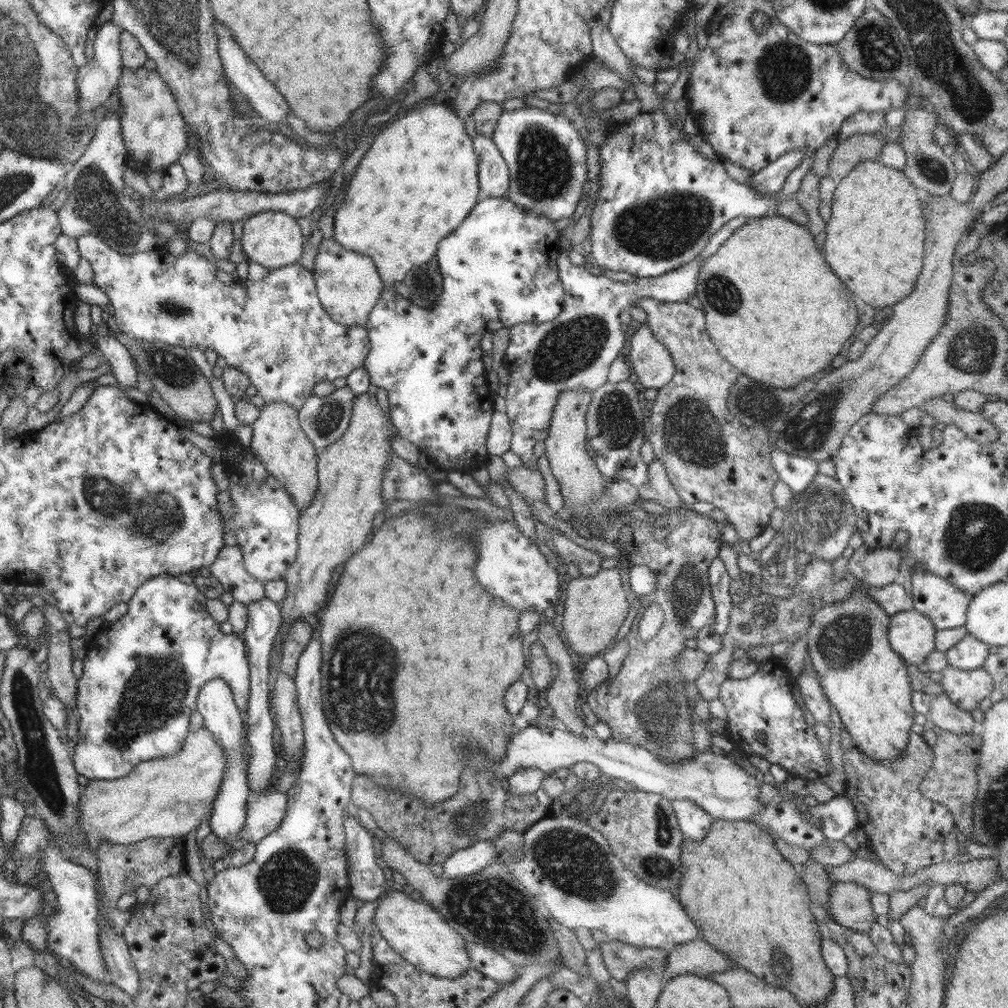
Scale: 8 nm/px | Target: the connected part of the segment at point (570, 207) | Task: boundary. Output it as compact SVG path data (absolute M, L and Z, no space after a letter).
M525 107L500 114L492 141L504 157L509 171L509 191L506 196L529 213L546 217L552 222L571 217L582 200L584 186L588 182L587 150L580 134L572 124L572 118L564 113L551 113L538 108Z

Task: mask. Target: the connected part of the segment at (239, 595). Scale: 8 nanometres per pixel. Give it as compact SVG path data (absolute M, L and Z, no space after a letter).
M225 544L220 549L216 560L208 567L224 587L224 592L230 593L234 597L234 601L248 606L250 602L265 598L264 582L253 578L245 569L239 545L228 546Z

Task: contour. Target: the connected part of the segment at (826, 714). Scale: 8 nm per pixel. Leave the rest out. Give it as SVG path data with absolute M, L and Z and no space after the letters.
M802 671L795 679L795 683L800 687L805 708L810 711L816 723L824 724L828 726L828 730L831 730L830 703L826 700L819 679Z

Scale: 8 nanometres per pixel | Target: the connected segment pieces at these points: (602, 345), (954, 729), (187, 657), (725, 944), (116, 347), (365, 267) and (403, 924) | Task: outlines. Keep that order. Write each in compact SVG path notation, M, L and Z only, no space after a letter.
M567 251L557 256L560 282L565 295L562 312L554 319L542 324L520 323L510 328L509 347L503 356L503 366L510 371L507 385L505 405L508 420L512 427L510 452L517 454L526 468L537 468L537 457L532 452L536 442L546 440L549 422L552 418L556 399L564 390L581 390L590 393L598 390L608 382L609 366L620 357L624 348L624 325L620 322L620 312L633 306L637 298L653 298L662 302L686 302L689 296L696 293L700 269L705 258L696 257L685 265L679 266L659 277L636 277L633 282L622 283L612 281L605 275L594 275L588 271L587 265L574 265L568 258Z
M946 693L933 696L928 719L937 728L958 735L969 734L979 727L970 711L958 708Z
M161 574L158 577L148 580L134 594L134 597L127 602L129 610L122 618L116 622L105 623L101 634L96 634L89 638L87 642L86 656L82 660L83 674L77 680L77 705L79 733L76 739L75 754L72 757L75 771L88 778L89 780L100 779L105 781L115 781L131 773L131 770L139 765L140 762L154 760L155 758L168 758L174 756L184 744L185 738L189 733L190 716L197 710L197 696L199 690L213 678L223 678L233 692L233 699L240 713L248 708L250 681L249 681L249 654L244 640L239 634L224 634L221 632L221 624L210 617L206 610L206 596L197 590L194 583L186 584L180 582L178 577Z
M723 818L714 820L707 836L702 840L685 839L685 844L683 844L681 852L680 868L681 879L678 884L680 887L680 904L688 913L691 921L697 926L700 938L703 938L708 944L711 944L713 948L730 958L739 968L746 969L748 972L755 974L760 980L763 980L767 984L781 986L781 988L789 990L797 998L801 1006L815 1006L815 1004L818 1004L822 1007L825 1004L827 998L833 993L833 980L835 976L828 970L824 959L821 957L822 936L818 930L815 916L809 909L810 899L807 886L800 878L800 875L796 873L795 867L778 852L778 849L775 847L775 838L770 836L770 833L764 829L764 826L752 820L729 821Z
M104 331L93 336L98 354L106 356L112 366L112 374L122 387L138 386L136 367L129 350L117 339L106 335Z
M334 238L322 240L315 259L315 285L321 306L332 320L344 326L365 327L372 309L385 289L374 261L359 252L346 250Z
M401 887L388 889L388 892L376 907L373 926L400 956L420 970L440 978L458 978L472 967L467 941L429 903L412 899Z

